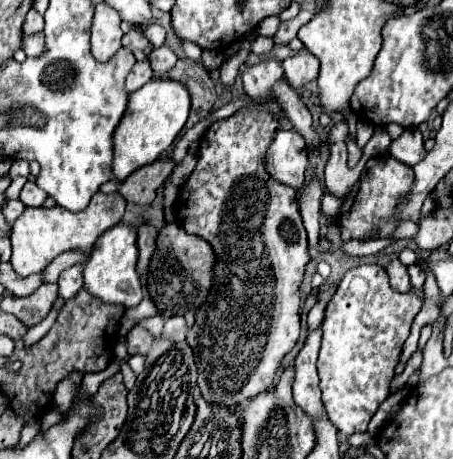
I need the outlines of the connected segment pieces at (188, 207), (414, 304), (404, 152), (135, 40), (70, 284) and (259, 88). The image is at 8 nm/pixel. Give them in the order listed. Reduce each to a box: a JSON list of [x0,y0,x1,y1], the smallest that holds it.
[[174,109,310,407],[318,264,422,437],[388,129,426,165],[122,31,150,51],[58,265,84,299],[242,61,282,97]]

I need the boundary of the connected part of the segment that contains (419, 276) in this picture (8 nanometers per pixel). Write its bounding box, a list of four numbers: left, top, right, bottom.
[408,265,426,289]

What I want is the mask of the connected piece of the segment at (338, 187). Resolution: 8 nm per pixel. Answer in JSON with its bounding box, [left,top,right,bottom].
[326,123,360,199]

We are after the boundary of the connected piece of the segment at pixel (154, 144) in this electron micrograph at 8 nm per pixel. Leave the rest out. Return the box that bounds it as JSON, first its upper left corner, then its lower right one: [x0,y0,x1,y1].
[112,79,190,181]

